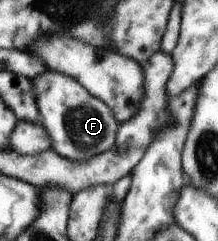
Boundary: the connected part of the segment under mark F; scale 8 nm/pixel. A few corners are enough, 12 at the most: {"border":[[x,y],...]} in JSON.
{"border":[[31,79],[51,150],[90,161],[115,145],[113,111],[76,79]]}

